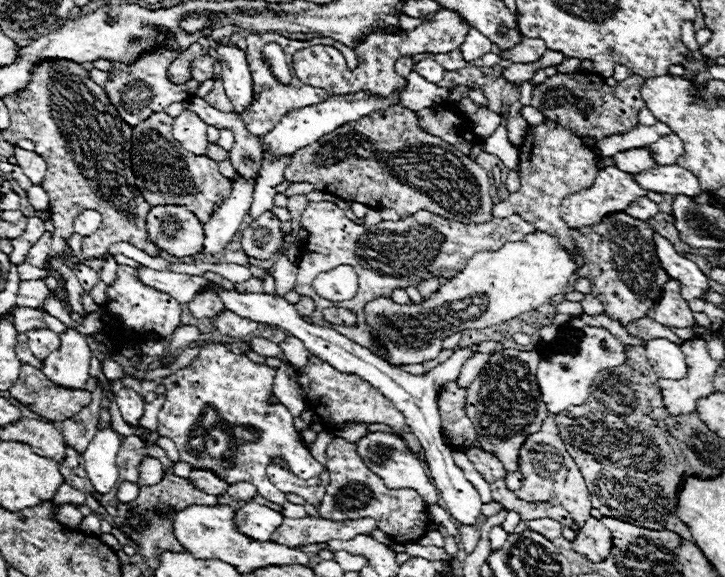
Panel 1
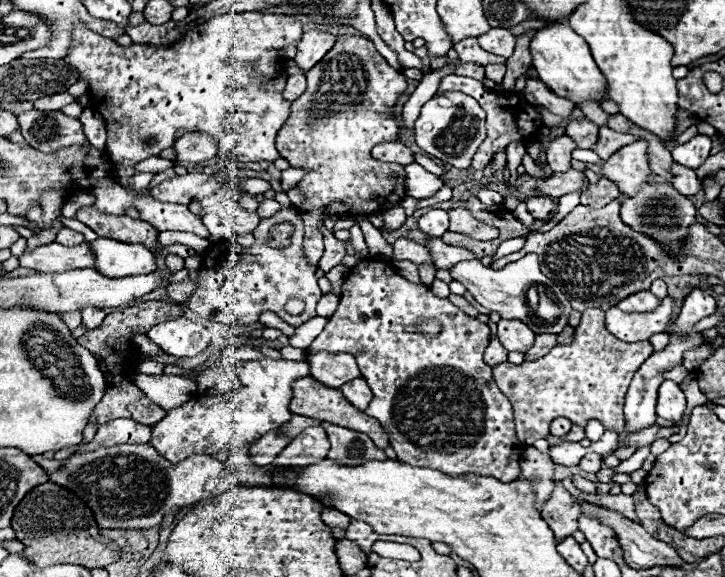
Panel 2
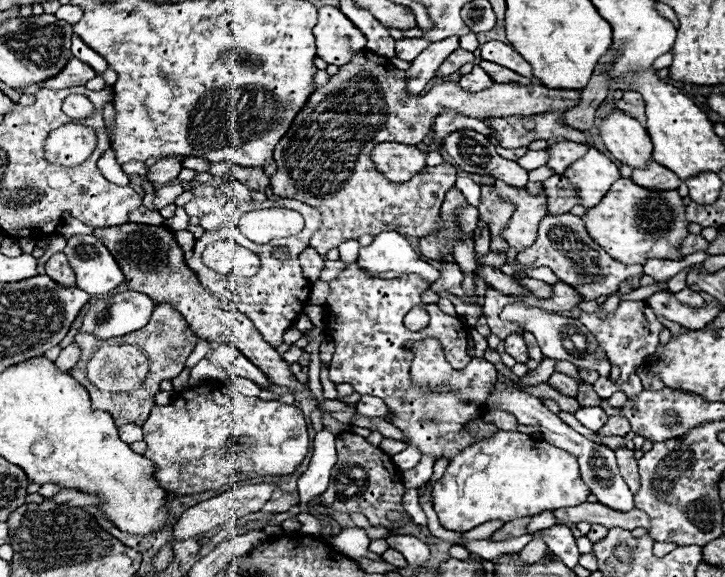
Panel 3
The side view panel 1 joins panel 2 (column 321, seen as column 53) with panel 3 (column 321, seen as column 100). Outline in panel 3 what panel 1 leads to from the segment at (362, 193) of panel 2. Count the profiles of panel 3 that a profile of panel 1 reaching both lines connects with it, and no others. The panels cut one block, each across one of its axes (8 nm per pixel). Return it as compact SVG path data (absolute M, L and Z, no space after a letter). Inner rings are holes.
M358 52L354 60L338 70L330 78L328 84L314 90L310 96L306 108L298 112L294 118L294 124L286 132L286 136L278 142L274 150L274 160L278 164L276 174L270 176L272 180L272 192L280 198L292 198L300 200L312 208L316 208L322 214L322 228L310 238L310 246L316 248L320 256L326 254L332 246L340 246L346 240L358 240L364 234L378 236L378 232L400 232L402 236L414 236L422 238L432 234L440 228L440 206L444 202L444 196L450 188L456 184L456 168L443 162L440 166L426 166L424 170L412 178L408 184L394 184L388 182L378 170L374 168L370 160L370 152L374 144L392 140L392 142L406 142L416 144L422 142L430 134L432 120L438 112L444 108L450 108L454 112L460 112L470 118L486 120L486 118L498 118L498 116L510 116L510 114L522 114L522 116L536 116L536 114L548 114L548 112L568 112L580 102L580 92L576 90L554 90L546 88L542 84L530 84L530 86L518 86L518 84L492 84L486 90L480 92L466 92L458 88L452 82L444 82L434 86L424 96L410 96L404 88L404 70L398 70L392 66L388 58L374 56L372 52Z

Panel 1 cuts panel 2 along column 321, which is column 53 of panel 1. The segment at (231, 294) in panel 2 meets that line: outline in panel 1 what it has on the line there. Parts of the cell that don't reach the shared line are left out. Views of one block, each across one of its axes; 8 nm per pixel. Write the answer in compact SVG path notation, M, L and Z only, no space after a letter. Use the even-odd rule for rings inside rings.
M24 280L20 282L16 306L20 308L34 308L34 310L44 310L44 300L48 296L54 296L60 300L56 292L52 292L44 280Z

